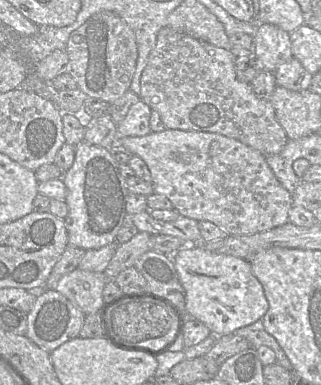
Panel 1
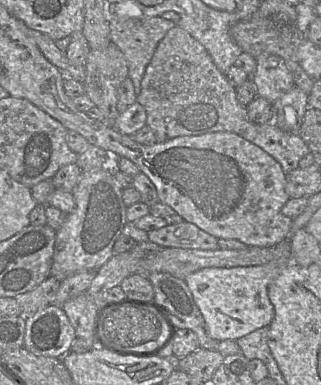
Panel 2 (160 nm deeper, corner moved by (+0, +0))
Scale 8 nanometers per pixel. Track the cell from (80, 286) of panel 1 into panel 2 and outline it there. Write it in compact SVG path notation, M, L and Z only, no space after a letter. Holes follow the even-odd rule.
M87 293L68 300L62 308L75 330L76 337L94 338L98 325L96 317L98 306Z

